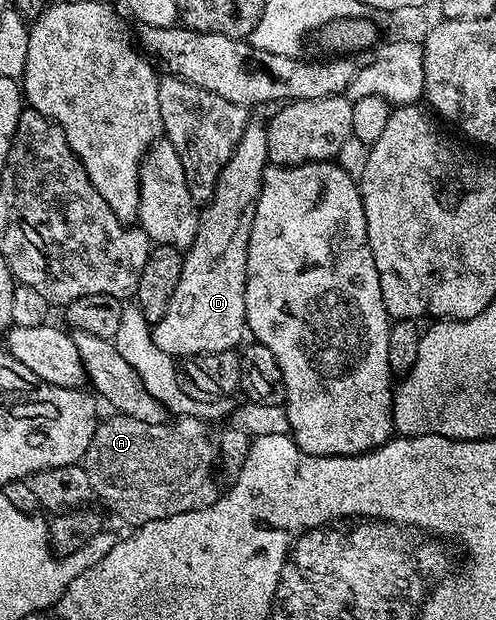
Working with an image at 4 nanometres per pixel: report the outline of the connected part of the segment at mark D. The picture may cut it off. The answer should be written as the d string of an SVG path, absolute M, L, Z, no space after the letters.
M262 122L252 123L243 128L232 156L218 173L212 198L199 212L200 224L191 246L187 248L179 274L178 284L166 313L153 324L152 339L159 349L175 358L193 358L210 352L224 352L237 348L247 332L245 321L246 264L249 260L250 229L254 229L254 213L260 190L264 184L264 171L268 161L268 129Z

